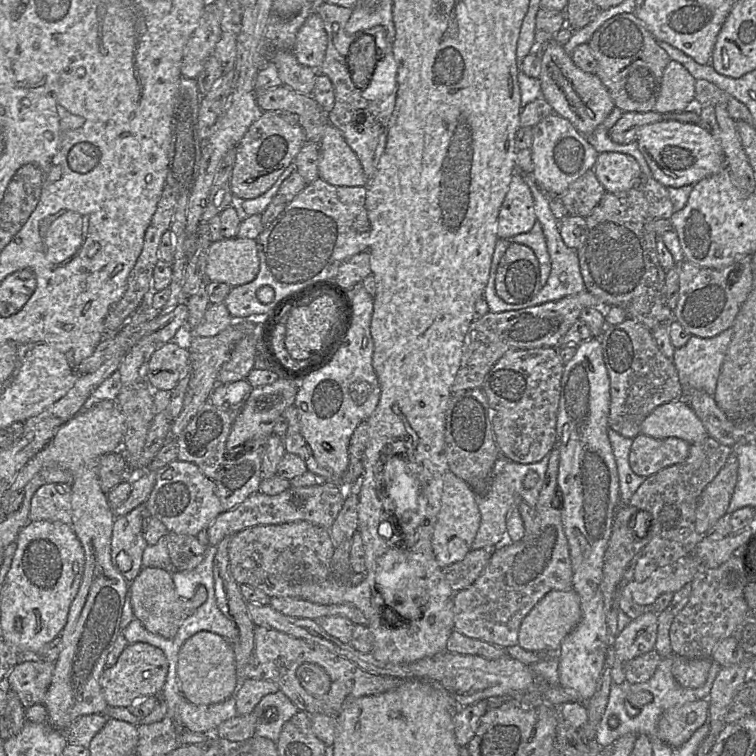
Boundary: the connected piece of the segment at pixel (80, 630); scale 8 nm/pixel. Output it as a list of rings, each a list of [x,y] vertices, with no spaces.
[[[101,400],[89,409],[82,409],[62,425],[52,440],[26,463],[2,497],[4,510],[4,500],[10,500],[14,493],[23,490],[45,468],[66,469],[74,478],[71,485],[71,526],[83,547],[85,564],[78,592],[60,632],[61,650],[54,662],[51,682],[43,702],[47,721],[57,731],[67,729],[79,716],[102,714],[108,707],[102,694],[100,677],[105,669],[107,655],[121,633],[120,617],[129,583],[117,571],[111,559],[111,538],[116,517],[108,503],[107,494],[100,487],[99,461],[103,455],[118,451],[124,432],[124,415],[115,401]]]

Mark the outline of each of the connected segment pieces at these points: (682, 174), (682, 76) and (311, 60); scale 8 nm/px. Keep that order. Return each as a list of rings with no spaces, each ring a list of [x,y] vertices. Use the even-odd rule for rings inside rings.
[[[674,120],[648,124],[640,128],[636,142],[651,170],[652,178],[665,187],[695,185],[726,167],[726,159],[719,142],[708,129],[698,124]]]
[[[671,60],[664,70],[653,111],[666,114],[695,107],[695,82],[681,63]]]
[[[311,13],[297,32],[293,53],[297,61],[315,70],[321,66],[327,47],[327,36],[321,17]]]

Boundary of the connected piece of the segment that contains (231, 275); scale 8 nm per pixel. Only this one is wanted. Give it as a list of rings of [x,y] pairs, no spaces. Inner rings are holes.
[[[222,238],[209,246],[206,279],[231,287],[247,284],[257,276],[259,264],[256,239]]]

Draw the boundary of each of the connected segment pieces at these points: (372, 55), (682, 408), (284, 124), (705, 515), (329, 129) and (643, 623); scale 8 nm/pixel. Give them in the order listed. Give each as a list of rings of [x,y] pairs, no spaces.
[[[363,34],[349,47],[347,65],[350,77],[358,88],[365,88],[371,80],[378,60],[375,39]]]
[[[685,399],[655,408],[642,422],[640,433],[654,439],[675,437],[690,445],[708,438],[706,428]]]
[[[263,112],[261,117],[250,125],[236,146],[235,162],[230,179],[231,192],[235,199],[254,199],[267,192],[282,172],[293,162],[305,142],[304,130],[300,126],[296,114],[289,112]]]
[[[732,451],[725,465],[698,498],[695,530],[700,536],[704,536],[726,514],[737,481],[738,459]]]
[[[331,124],[326,127],[319,143],[318,175],[334,186],[367,187],[370,181],[354,151]]]
[[[647,609],[611,639],[615,661],[611,668],[613,683],[626,681],[624,664],[654,649],[658,628],[658,614]]]

